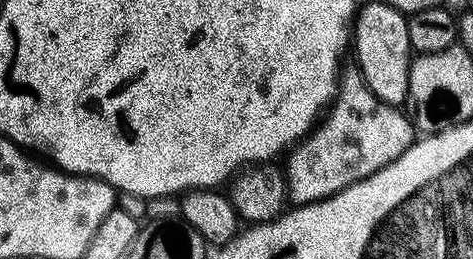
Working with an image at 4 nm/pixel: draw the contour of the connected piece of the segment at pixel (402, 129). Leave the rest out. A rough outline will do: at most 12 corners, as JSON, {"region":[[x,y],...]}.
{"region":[[346,65],[284,159],[288,201],[322,202],[387,168],[412,117]]}

